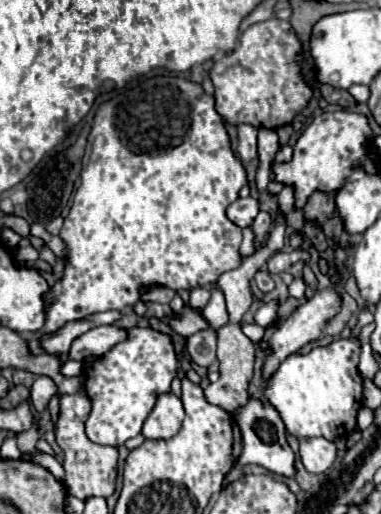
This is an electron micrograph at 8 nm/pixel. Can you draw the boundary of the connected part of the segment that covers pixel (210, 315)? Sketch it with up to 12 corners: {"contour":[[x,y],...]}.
{"contour":[[211,290],[203,316],[215,330],[229,322],[223,292]]}

